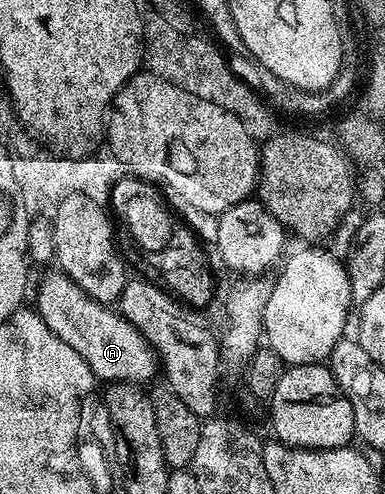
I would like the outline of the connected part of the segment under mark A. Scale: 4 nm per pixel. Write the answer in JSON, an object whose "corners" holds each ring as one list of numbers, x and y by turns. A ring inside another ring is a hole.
{"corners":[[53,271,38,285,38,305,36,304,36,311,44,319,44,323,48,323,48,327,53,331,57,337,64,339,64,343,68,343,68,347,72,347,72,351,76,351,80,355,80,359,84,359,84,363,88,363,88,367,94,372,95,378,102,383,113,383,115,381,128,381,131,385,142,385,150,381,154,376,159,376,160,362,158,354,154,352,153,347,148,343,148,339,144,339,144,335,140,335,140,331,132,323,128,323,128,319,124,319,122,314,115,311,109,304,97,301,88,296,82,288,74,281,70,280,65,273,61,271]]}

